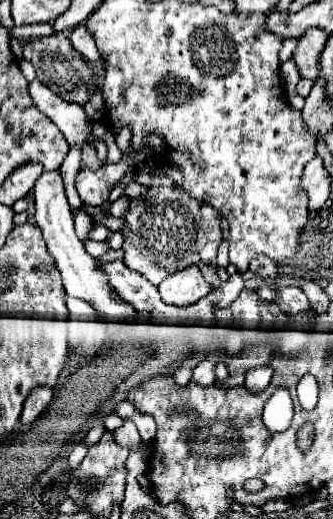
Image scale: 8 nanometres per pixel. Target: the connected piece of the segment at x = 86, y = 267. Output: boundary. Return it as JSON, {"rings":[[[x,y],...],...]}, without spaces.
{"rings":[[[59,170],[53,172],[43,172],[41,178],[35,184],[35,220],[39,224],[39,228],[43,230],[43,238],[47,242],[49,254],[55,260],[57,270],[63,276],[63,286],[65,292],[69,296],[81,298],[89,304],[93,304],[93,308],[97,310],[97,314],[103,320],[133,320],[137,316],[137,310],[133,308],[133,304],[125,302],[109,284],[109,278],[97,268],[95,258],[91,258],[85,252],[83,242],[77,238],[75,230],[73,230],[73,216],[71,216],[71,208],[65,196],[65,188],[63,188],[63,180]]]}

